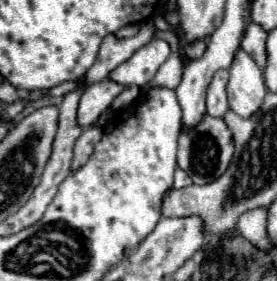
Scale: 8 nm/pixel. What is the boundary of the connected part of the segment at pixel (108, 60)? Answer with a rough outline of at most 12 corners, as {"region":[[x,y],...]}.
{"region":[[142,23],[134,37],[104,37],[86,85],[106,79],[153,39],[154,23]]}

